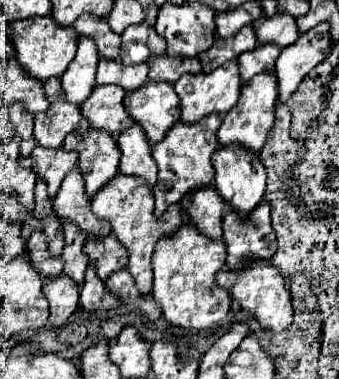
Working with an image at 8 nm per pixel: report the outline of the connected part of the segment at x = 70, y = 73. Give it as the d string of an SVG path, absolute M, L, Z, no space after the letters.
M90 38L78 40L78 52L70 62L66 74L62 74L62 90L64 98L70 104L80 106L94 90L94 74L98 66L98 52Z

